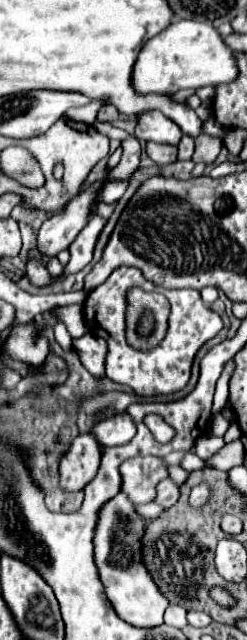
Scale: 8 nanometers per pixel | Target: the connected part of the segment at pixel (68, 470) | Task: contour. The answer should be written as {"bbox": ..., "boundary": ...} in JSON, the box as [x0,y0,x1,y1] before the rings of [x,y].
{"bbox":[60,432,102,492],"boundary":[[[92,432],[74,438],[70,450],[60,462],[60,486],[68,492],[82,490],[98,472],[102,458],[102,444]]]}

